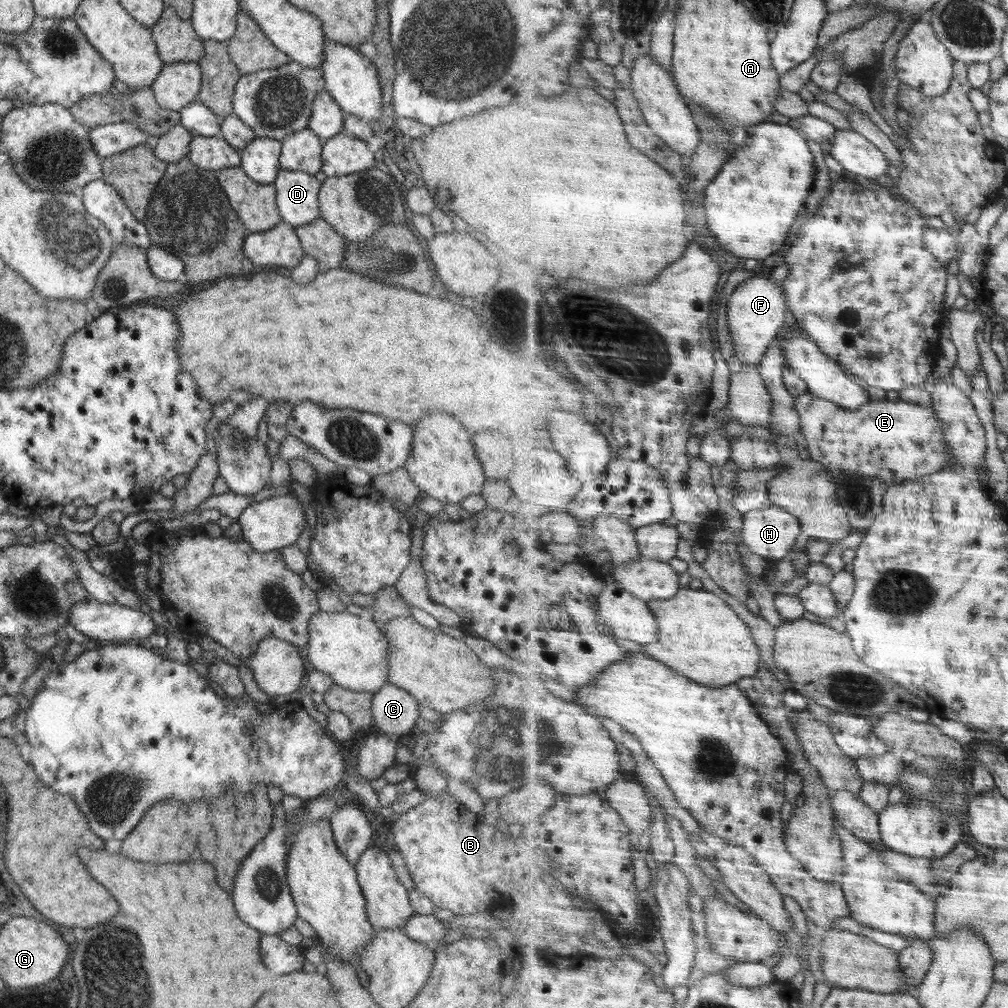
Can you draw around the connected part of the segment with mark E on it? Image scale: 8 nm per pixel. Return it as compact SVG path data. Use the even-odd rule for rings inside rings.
M809 393L798 397L796 406L810 458L826 465L830 471L848 470L848 473L880 477L896 485L942 472L956 458L948 445L944 422L933 405L924 407L901 399L898 402L872 401L858 410L850 410Z

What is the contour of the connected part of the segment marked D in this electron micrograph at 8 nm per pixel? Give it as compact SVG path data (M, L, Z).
M281 169L274 180L274 186L282 221L296 227L320 218L318 194L322 183L315 175Z

